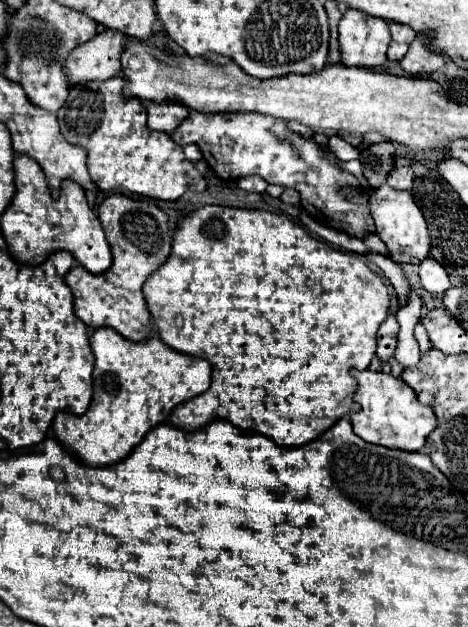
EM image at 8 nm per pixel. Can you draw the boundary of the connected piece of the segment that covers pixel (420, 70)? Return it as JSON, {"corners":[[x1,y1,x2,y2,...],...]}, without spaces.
{"corners":[[415,37,415,41,411,43,407,55,399,61,401,67,413,77,429,75,429,73,433,73,433,71,437,71,445,65,445,57,439,55,439,53,429,51,429,47,421,41,423,41,421,37]]}

